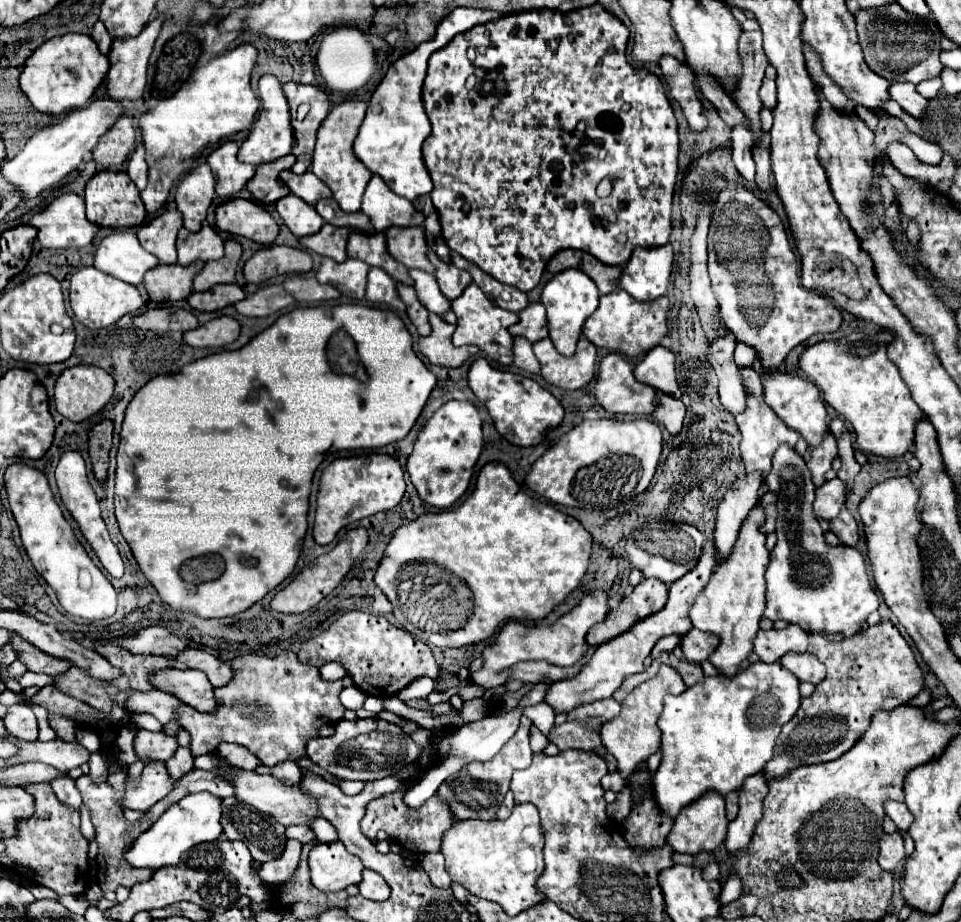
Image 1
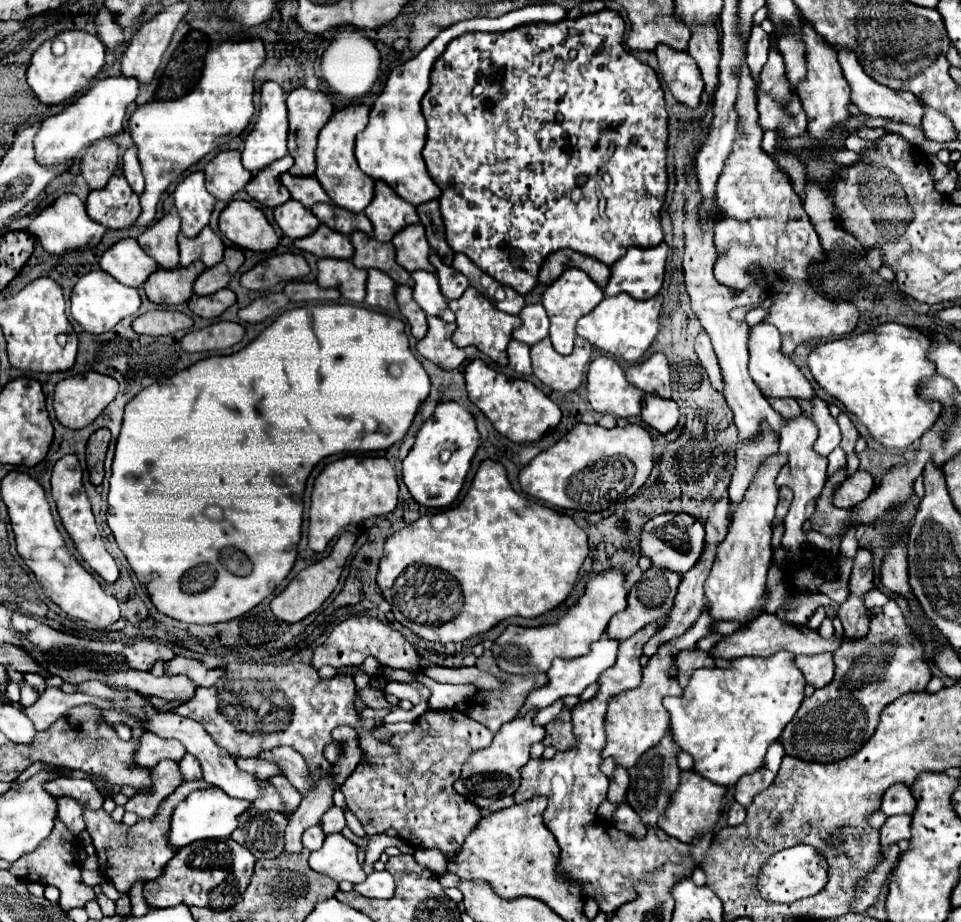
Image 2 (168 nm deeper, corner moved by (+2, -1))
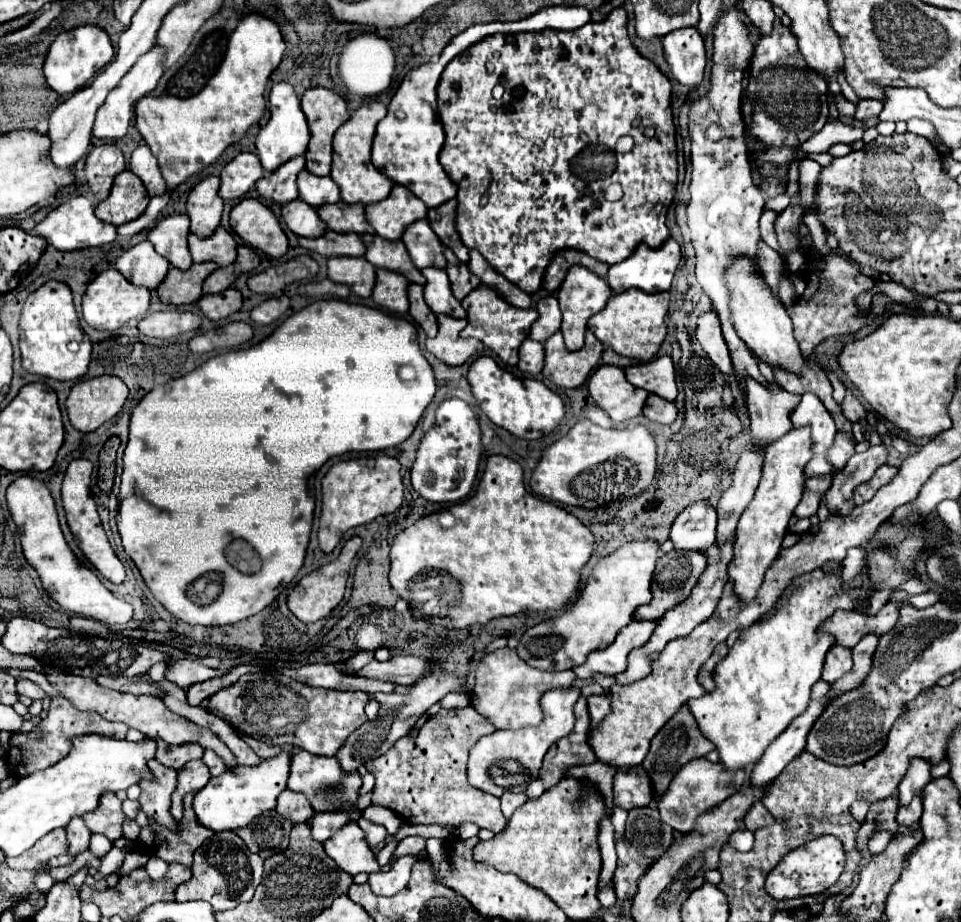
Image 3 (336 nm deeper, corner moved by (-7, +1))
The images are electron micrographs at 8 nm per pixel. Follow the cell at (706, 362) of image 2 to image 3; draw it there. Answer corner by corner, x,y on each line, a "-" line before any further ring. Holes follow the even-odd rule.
709,310
709,312
699,316
699,320
697,320
697,340
701,342
703,350
709,354
713,364
719,366
719,370
723,374
729,374
733,370
733,362
731,362
727,344
725,344
723,334
721,334
721,322
719,322
715,310

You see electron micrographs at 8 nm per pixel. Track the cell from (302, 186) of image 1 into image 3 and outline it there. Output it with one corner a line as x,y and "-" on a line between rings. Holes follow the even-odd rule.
301,170
297,178
297,186
299,186
299,198
303,202
309,202
315,208
327,202
341,200
339,188
331,180
331,176
315,176
309,170

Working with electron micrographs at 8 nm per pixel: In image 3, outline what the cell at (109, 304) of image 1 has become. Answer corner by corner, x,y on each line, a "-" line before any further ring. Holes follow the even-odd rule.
115,268
103,270
83,294
83,318
95,330
117,330
133,318
143,316
149,310
149,290
133,286

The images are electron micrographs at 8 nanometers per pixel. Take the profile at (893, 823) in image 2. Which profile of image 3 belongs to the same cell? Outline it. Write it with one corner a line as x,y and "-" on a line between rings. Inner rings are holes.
917,794
917,798
913,798
909,806
899,806
897,822
901,826
911,826
921,818
921,814
923,814
923,794

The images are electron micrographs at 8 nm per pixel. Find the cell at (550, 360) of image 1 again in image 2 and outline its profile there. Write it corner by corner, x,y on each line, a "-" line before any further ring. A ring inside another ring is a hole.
580,336
576,338
574,352
570,356
558,354
552,348
550,338
544,338
530,348
534,376
542,384
558,392
574,392
576,388
580,388
586,366
590,362
590,354
592,354
592,344

